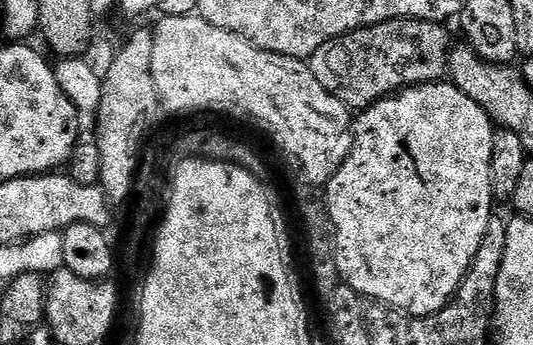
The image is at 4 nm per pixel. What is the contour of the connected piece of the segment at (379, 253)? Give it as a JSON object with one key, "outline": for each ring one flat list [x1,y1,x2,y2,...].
{"outline":[[431,83,428,85,411,85,408,89,403,89,396,93,391,93,389,97,382,98,381,101,375,103,375,105,369,105,368,108,361,110,353,118,352,121,352,134,353,141,350,144,350,153,347,154,341,167,338,168,336,173,332,175,330,182,324,186,324,193,326,193,326,205,324,201,324,209,328,214,328,225,334,228,334,237,332,233,332,256,334,259,334,268,336,270,337,276,342,277,344,280,345,288,354,290,358,294,359,298,366,299,366,297,371,297,374,301,383,301,383,306,389,307,391,310,397,311,403,315,409,315,411,317,427,317,433,313,438,313,443,309,448,302,450,302,451,297,454,296,458,291,459,285,462,284,466,272,470,270,470,264,474,262,474,257,478,254,478,248,480,243,484,239,486,234,486,229,490,226,492,220,492,214,490,214,490,208,496,204,496,198,494,192,492,191,492,175,490,174,490,160,492,159,492,139,494,138,495,124,490,120,488,114,483,111,480,106,478,106,475,101,468,99,468,95,464,95,464,91,460,91,452,83]]}

